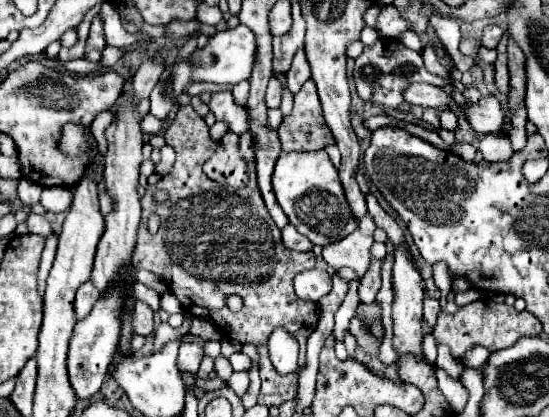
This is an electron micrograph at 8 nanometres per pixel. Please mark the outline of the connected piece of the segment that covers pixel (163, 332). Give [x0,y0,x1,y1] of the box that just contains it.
[155,322,189,350]

